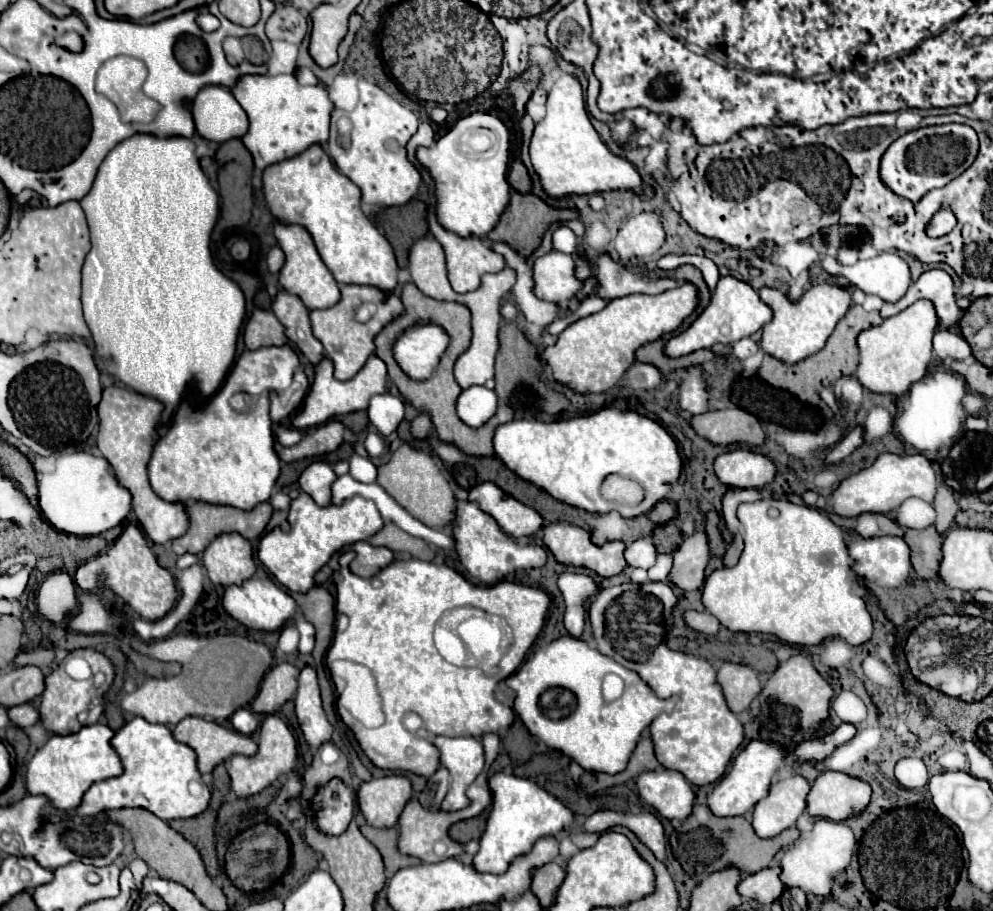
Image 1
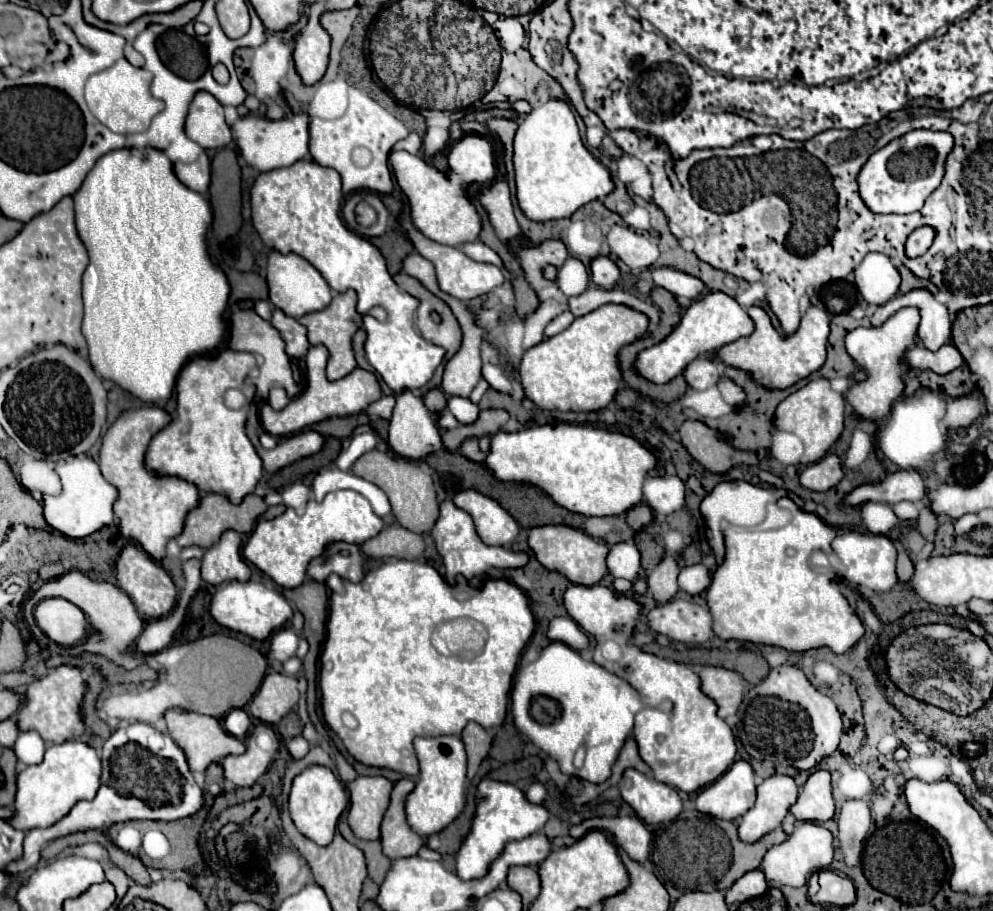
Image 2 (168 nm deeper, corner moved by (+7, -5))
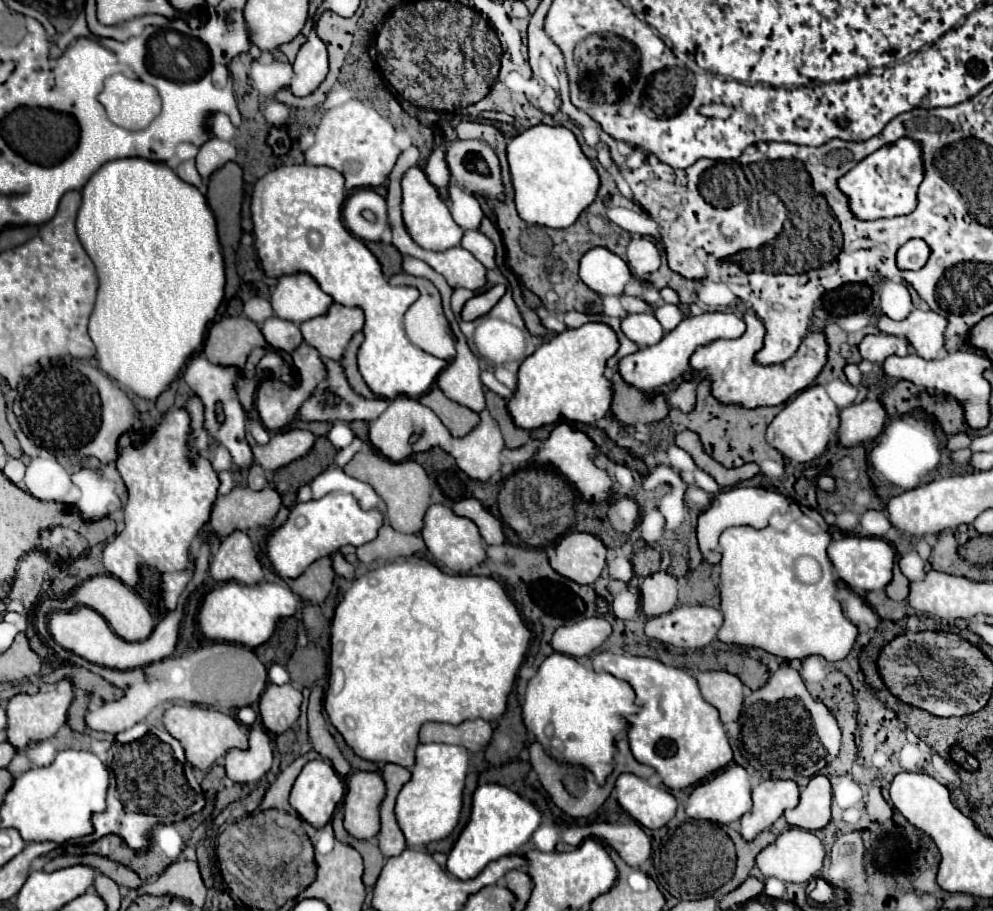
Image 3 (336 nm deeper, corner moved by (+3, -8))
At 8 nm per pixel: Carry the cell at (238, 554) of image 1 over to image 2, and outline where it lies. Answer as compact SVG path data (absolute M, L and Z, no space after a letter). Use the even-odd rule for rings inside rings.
M225 531L221 539L205 551L201 577L211 585L225 581L249 581L251 569L241 559L241 537L237 531Z

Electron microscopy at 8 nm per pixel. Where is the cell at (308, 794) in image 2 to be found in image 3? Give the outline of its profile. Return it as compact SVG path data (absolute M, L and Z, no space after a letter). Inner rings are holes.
M312 760L303 767L299 778L295 780L291 796L289 796L289 804L297 810L301 820L305 820L307 824L311 824L313 828L319 830L319 828L325 828L331 822L333 812L335 812L337 804L343 800L345 791L343 778L329 764L325 764L323 760Z

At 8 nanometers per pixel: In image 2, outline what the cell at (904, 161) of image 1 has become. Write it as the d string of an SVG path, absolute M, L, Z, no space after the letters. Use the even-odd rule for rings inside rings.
M909 131L875 151L857 175L859 195L873 213L913 213L939 187L943 163L953 147L953 137L943 131Z

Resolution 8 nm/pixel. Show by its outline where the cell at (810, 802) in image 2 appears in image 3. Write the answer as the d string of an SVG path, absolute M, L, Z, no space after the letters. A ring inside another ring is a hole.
M813 776L809 784L801 792L801 800L793 810L785 810L785 820L789 826L797 826L803 830L821 830L831 820L831 782L827 776Z

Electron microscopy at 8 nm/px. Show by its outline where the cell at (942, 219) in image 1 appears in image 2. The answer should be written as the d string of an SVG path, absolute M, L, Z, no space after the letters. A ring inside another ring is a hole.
M919 227L915 229L909 237L907 237L907 243L905 243L905 251L907 251L907 257L919 257L927 251L927 247L931 247L933 243L933 237L935 237L935 231L931 227Z

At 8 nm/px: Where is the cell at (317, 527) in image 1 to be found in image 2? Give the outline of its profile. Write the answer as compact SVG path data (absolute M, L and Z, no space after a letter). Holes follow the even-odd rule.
M333 491L331 495L325 495L321 503L309 499L303 515L297 515L289 507L283 515L271 521L259 521L247 545L243 547L243 555L249 563L267 573L277 585L293 589L305 581L309 561L321 555L329 543L345 541L361 545L367 539L375 537L383 529L383 525L383 519L373 513L363 495L359 495L357 491Z

